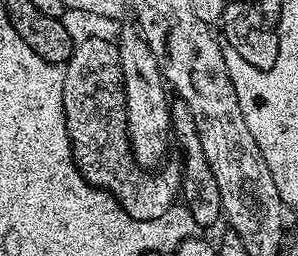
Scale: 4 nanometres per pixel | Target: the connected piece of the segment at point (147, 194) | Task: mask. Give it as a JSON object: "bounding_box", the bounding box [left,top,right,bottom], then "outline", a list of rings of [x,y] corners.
{"bounding_box":[63,38,181,220],"outline":[[[85,38],[82,42],[80,39],[74,45],[73,55],[68,62],[64,63],[63,69],[65,71],[63,112],[77,171],[89,181],[90,186],[97,186],[113,195],[118,204],[135,220],[147,220],[162,215],[169,206],[178,201],[181,189],[181,166],[171,160],[166,161],[156,172],[138,166],[128,140],[124,84],[121,79],[120,56],[116,45],[105,38]]]}

